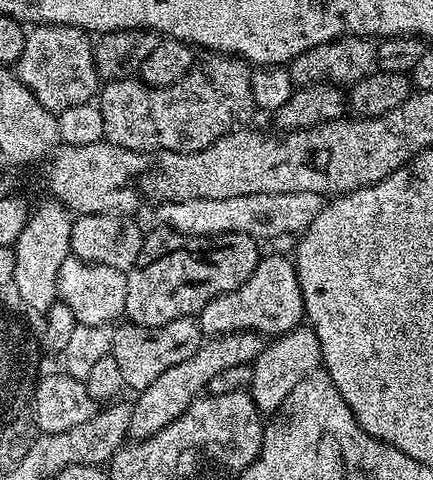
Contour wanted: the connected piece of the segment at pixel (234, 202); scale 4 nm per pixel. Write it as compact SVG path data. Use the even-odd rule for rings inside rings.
M314 191L297 193L259 193L258 195L234 195L230 199L190 199L189 201L165 201L157 204L156 217L161 226L177 229L195 237L216 237L219 233L245 233L257 239L269 239L276 235L299 235L322 211L325 198Z

